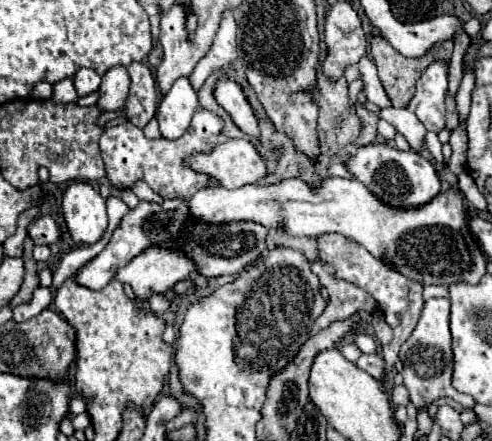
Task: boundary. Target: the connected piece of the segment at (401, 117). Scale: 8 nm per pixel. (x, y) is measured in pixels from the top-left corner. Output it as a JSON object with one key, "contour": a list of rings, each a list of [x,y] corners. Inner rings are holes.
{"contour":[[[385,107],[379,109],[379,117],[389,121],[411,145],[411,149],[421,151],[423,147],[423,139],[425,139],[425,127],[423,123],[417,119],[415,113],[411,113],[409,109],[397,109],[397,107]]]}

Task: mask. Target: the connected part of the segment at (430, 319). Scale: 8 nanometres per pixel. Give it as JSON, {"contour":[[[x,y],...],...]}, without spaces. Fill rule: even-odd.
{"contour":[[[427,299],[421,311],[419,323],[411,337],[403,343],[399,351],[399,359],[403,361],[403,385],[409,389],[411,403],[421,411],[431,405],[439,397],[451,397],[459,401],[463,407],[473,407],[475,401],[471,395],[463,395],[453,389],[453,351],[451,351],[451,333],[449,333],[449,299]]]}

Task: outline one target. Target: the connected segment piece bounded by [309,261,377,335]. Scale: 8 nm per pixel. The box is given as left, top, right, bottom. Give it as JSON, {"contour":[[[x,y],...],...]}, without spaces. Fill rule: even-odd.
{"contour":[[[311,261],[311,271],[319,277],[321,285],[329,289],[331,303],[315,319],[315,323],[309,329],[309,335],[315,335],[317,331],[329,327],[333,321],[349,319],[351,315],[355,315],[359,311],[367,311],[367,313],[375,313],[377,311],[377,301],[367,291],[361,291],[353,283],[345,283],[345,281],[333,279],[333,271],[323,267],[319,261]]]}

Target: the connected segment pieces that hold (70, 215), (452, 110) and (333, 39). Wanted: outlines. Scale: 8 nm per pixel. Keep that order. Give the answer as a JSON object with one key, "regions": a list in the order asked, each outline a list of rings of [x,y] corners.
{"regions":[[[[71,181],[63,193],[65,225],[75,243],[97,243],[107,229],[105,199],[85,181]]],[[[447,97],[447,129],[457,129],[459,127],[459,115],[455,107],[455,99]]],[[[337,1],[329,9],[325,23],[325,45],[327,59],[321,65],[321,73],[329,81],[339,81],[347,67],[359,63],[359,59],[367,53],[367,37],[361,29],[359,15],[349,1]]]]}

